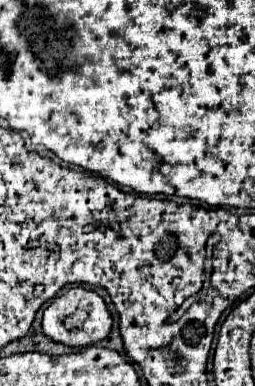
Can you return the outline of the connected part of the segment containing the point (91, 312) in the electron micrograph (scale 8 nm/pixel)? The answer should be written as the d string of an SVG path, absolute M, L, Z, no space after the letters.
M80 286L70 288L62 296L54 298L52 304L44 310L44 318L42 318L42 332L50 340L66 344L66 346L88 346L98 340L104 340L110 328L112 328L112 318L104 300L96 292L80 288Z

